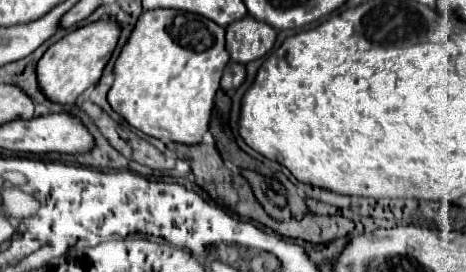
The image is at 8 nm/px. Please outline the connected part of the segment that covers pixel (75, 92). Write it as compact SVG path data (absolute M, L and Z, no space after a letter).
M99 20L63 36L37 62L37 82L41 86L41 92L51 102L75 104L77 98L101 78L101 72L109 62L117 46L117 40L119 40L119 26L111 20Z

